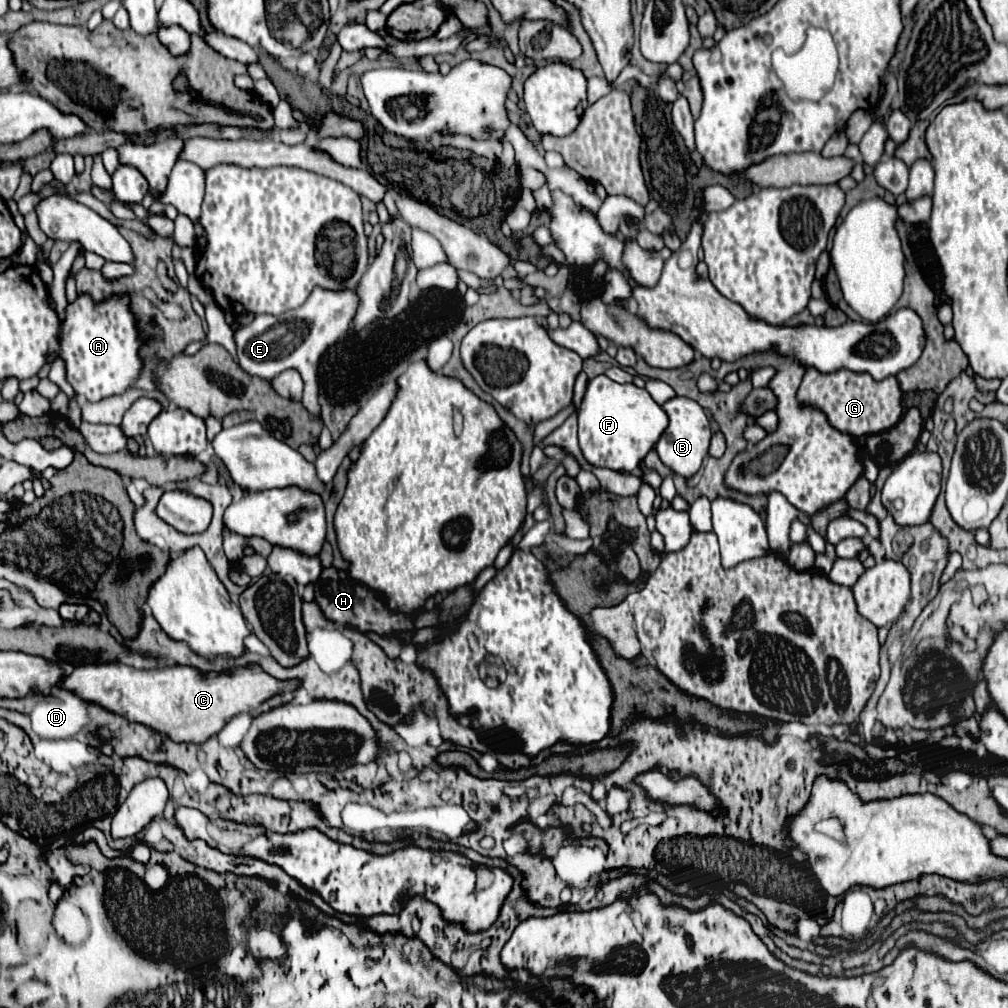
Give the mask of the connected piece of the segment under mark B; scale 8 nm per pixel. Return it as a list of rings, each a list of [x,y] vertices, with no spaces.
[[[687,397],[669,399],[667,403],[663,403],[663,411],[669,417],[669,427],[661,435],[661,443],[657,443],[657,455],[661,449],[659,459],[669,469],[673,469],[681,477],[691,477],[699,471],[703,459],[709,455],[709,441],[711,441],[709,419],[707,419],[703,407],[699,407],[699,403],[695,403],[693,399],[687,399]]]

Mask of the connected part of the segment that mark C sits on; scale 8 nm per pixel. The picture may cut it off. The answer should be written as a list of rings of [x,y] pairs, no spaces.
[[[113,661],[79,665],[71,673],[63,675],[57,687],[81,697],[83,701],[123,715],[129,721],[143,723],[169,739],[203,743],[217,735],[235,715],[259,707],[275,695],[291,693],[295,683],[279,683],[279,679],[271,679],[271,675],[259,671],[259,665],[243,667],[243,671],[235,671],[235,675],[211,675],[211,679],[203,679],[203,675],[191,667],[135,669]]]

